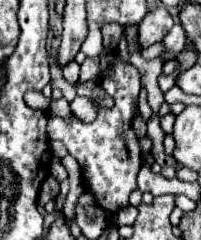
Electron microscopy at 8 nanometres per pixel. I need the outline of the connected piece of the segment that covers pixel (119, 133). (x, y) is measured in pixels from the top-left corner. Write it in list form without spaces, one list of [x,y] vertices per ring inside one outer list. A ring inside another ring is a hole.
[[[120,55],[114,57],[112,67],[108,73],[100,79],[100,85],[106,95],[114,99],[114,107],[100,107],[94,103],[98,115],[92,123],[84,123],[76,115],[72,115],[68,121],[62,117],[50,117],[48,121],[48,137],[60,139],[68,153],[84,167],[84,187],[94,195],[98,205],[106,209],[108,215],[114,215],[114,211],[128,205],[130,193],[136,189],[136,177],[142,169],[142,151],[138,145],[138,137],[134,133],[134,119],[136,119],[136,101],[140,93],[140,75],[138,69],[130,61],[122,61]]]

